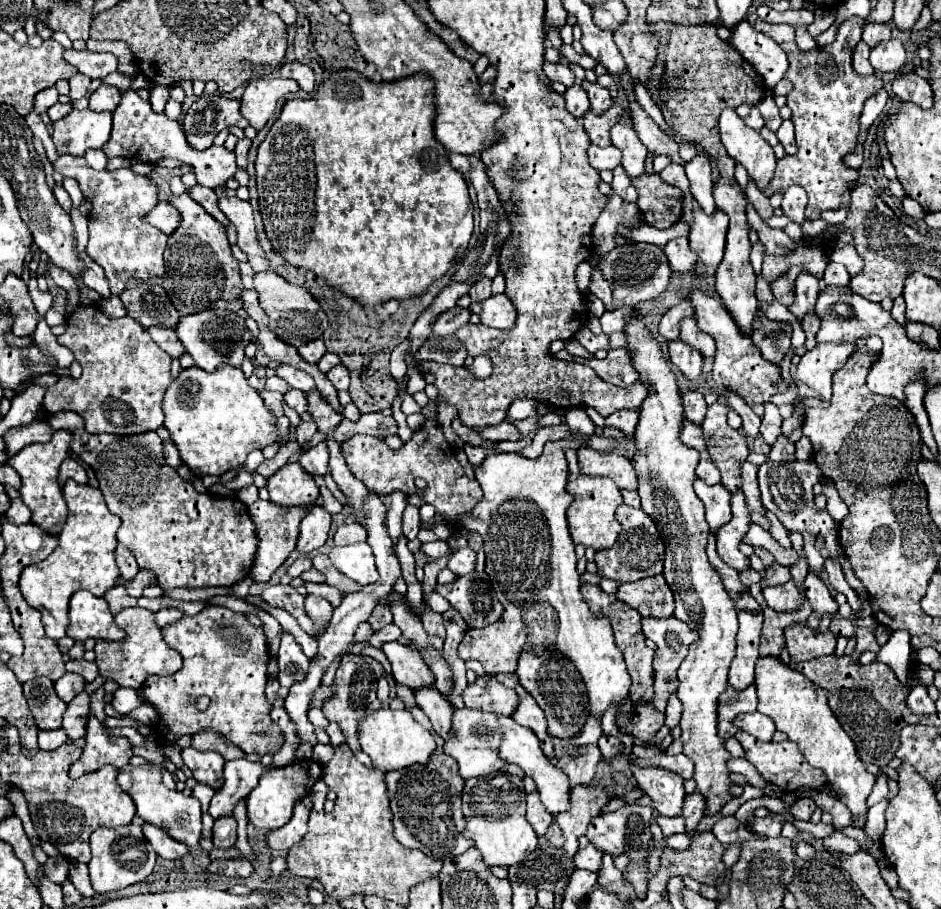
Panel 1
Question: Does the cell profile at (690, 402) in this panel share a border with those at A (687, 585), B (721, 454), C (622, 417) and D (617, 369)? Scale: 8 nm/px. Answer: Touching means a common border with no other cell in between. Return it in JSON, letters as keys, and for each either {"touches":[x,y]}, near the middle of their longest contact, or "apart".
{"A":{"touches":[682,405]},"B":{"touches":[705,415]},"C":"apart","D":"apart"}

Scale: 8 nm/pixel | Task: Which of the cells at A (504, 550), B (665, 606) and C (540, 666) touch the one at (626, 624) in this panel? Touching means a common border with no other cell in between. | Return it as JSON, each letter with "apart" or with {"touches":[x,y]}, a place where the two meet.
{"A":{"touches":[612,633]},"B":{"touches":[628,605]},"C":"apart"}

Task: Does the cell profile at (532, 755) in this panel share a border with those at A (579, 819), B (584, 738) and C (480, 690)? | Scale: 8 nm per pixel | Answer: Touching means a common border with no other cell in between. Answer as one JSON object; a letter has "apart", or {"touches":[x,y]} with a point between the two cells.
{"A":{"touches":[569,803]},"B":"apart","C":{"touches":[503,714]}}

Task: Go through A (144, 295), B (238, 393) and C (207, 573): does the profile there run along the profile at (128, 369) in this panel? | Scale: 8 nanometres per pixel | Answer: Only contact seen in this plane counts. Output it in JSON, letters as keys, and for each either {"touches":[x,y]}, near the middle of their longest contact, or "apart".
{"A":{"touches":[136,320]},"B":{"touches":[162,400]},"C":{"touches":[96,433]}}

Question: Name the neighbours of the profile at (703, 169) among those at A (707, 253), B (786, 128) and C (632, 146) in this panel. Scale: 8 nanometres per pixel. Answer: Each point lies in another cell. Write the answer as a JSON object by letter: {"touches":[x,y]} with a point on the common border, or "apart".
{"A":{"touches":[703,209]},"B":"apart","C":"apart"}

